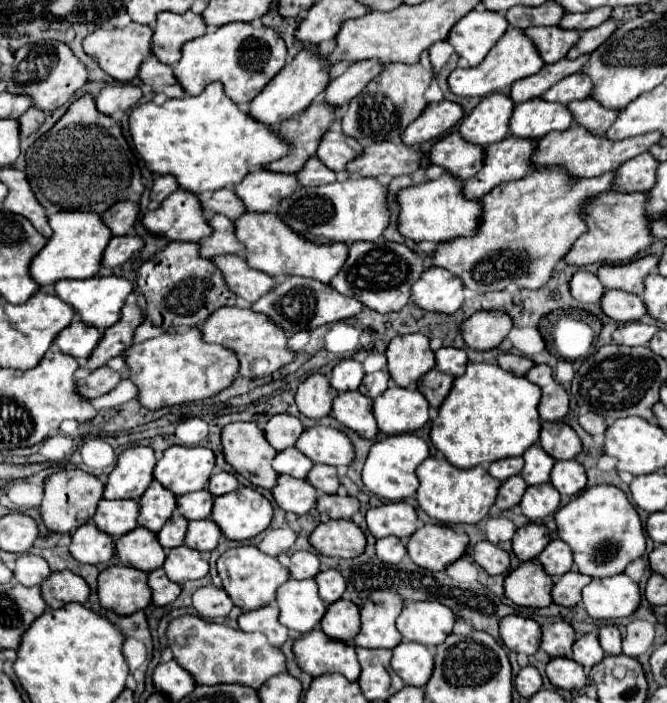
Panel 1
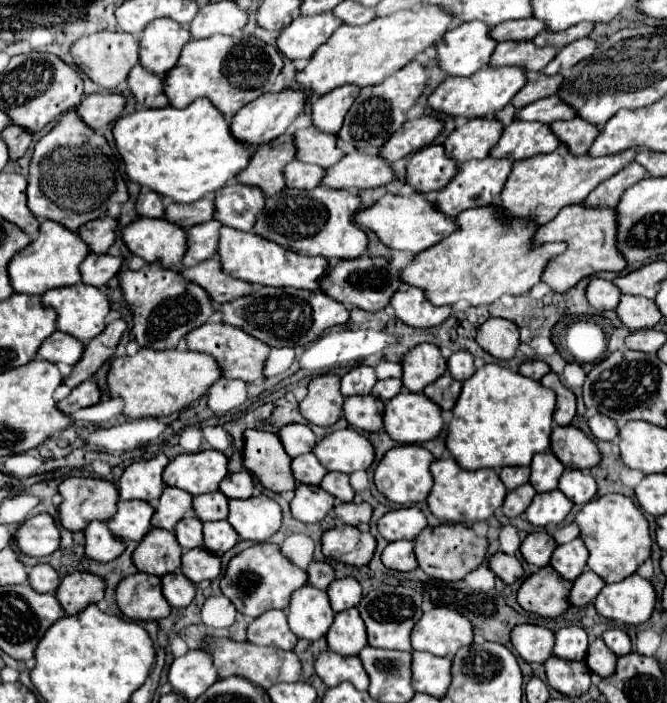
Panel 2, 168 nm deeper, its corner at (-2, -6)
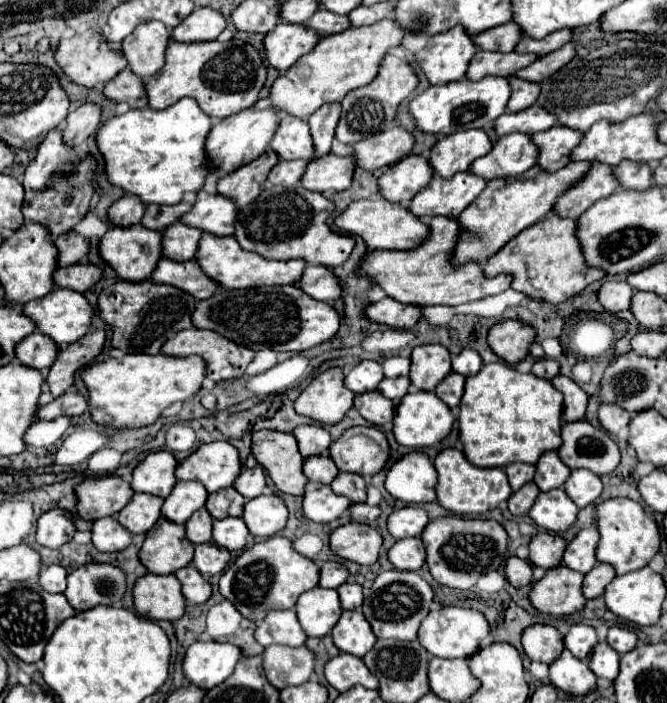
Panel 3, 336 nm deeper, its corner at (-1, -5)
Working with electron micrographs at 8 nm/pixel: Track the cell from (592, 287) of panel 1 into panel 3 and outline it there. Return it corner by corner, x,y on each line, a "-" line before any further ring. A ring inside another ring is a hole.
606,281
598,291
598,301
608,311
624,311
630,307
632,289
624,281

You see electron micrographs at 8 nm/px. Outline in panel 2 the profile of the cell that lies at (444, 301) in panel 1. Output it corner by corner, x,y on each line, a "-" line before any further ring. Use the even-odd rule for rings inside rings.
403,288
393,294
391,308
395,318
413,328
431,328
449,318
451,306
433,306
417,288

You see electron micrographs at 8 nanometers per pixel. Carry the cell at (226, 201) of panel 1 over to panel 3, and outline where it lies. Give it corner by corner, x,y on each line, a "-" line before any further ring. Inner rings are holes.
178,203
176,207
160,207
160,205
150,205
146,207
146,215
142,219
142,225
148,229
158,229
164,231
168,225
180,219
180,215
186,215
192,209
192,203

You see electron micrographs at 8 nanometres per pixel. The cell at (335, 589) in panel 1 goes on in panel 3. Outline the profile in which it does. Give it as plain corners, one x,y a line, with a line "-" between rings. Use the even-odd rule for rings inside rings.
346,581
342,587
336,589
340,595
342,609
358,609
362,605
362,587
354,581

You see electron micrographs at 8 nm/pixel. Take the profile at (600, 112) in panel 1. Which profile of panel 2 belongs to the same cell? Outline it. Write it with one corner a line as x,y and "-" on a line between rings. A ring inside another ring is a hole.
573,118
567,122
553,122
551,132
555,132
559,142
569,148
569,154
581,156
581,154
587,154
589,146
593,144
595,136
599,134
599,128
585,120

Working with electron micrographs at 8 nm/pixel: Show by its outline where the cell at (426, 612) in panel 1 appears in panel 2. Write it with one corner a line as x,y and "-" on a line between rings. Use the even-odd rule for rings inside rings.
451,608
427,610
411,632
413,650
453,658
461,646
473,642
473,626

